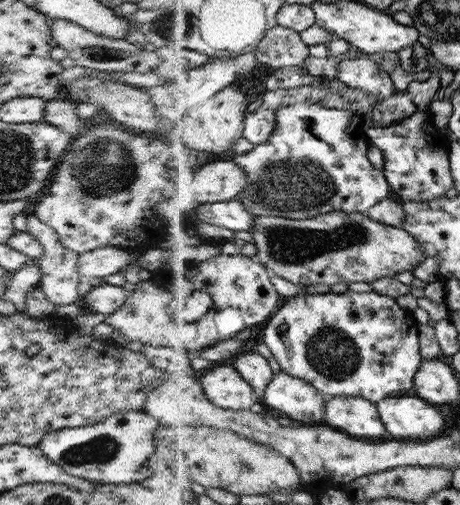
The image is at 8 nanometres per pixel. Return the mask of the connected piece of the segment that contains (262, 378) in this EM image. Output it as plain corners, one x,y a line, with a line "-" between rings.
255,349
251,352
243,353
236,360
235,367
247,381
250,381
251,385
254,385
257,396
264,403
268,387
275,377
274,370
270,366
270,360
259,352
258,349

